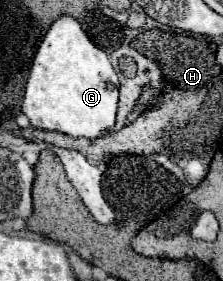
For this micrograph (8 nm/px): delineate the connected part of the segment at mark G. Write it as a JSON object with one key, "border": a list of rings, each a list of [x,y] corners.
{"border":[[[60,16],[50,30],[46,32],[24,90],[22,100],[22,112],[28,116],[34,128],[40,130],[56,130],[64,132],[68,136],[84,136],[84,138],[98,138],[106,132],[114,130],[114,118],[116,118],[116,104],[118,104],[118,76],[108,60],[108,54],[100,50],[82,30],[80,22],[72,16]]]}

